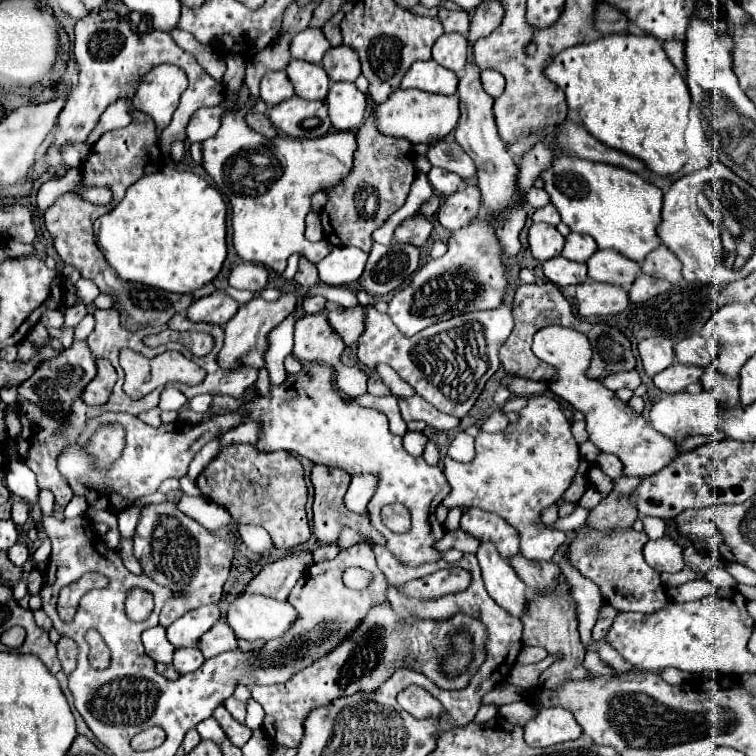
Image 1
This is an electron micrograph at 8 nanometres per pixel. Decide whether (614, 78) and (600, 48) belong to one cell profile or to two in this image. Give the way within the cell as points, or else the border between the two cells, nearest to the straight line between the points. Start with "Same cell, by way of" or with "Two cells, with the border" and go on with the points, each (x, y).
Same cell, by way of (610, 79)

